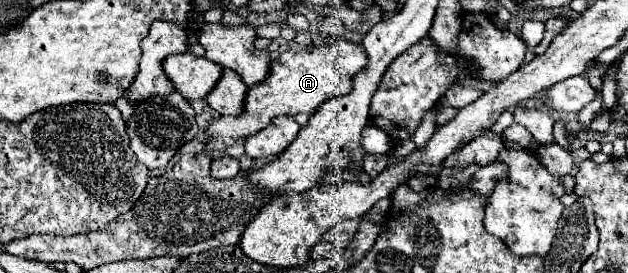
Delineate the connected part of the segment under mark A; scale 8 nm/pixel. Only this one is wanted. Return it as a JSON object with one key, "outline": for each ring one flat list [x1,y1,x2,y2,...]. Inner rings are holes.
{"outline":[[338,38,336,42,320,48,312,48,306,52,284,52,276,60,272,60,270,76,260,82,258,86,252,86,246,96,244,112,240,116,220,116,212,120,208,134,208,148,210,150,224,150,232,146,238,138,246,138,250,134,256,134,258,130,266,128,272,118,276,116,296,116,298,112,314,114,322,102,344,96,352,92,352,78,364,70,368,64,366,52,360,42,352,42,348,38]]}

